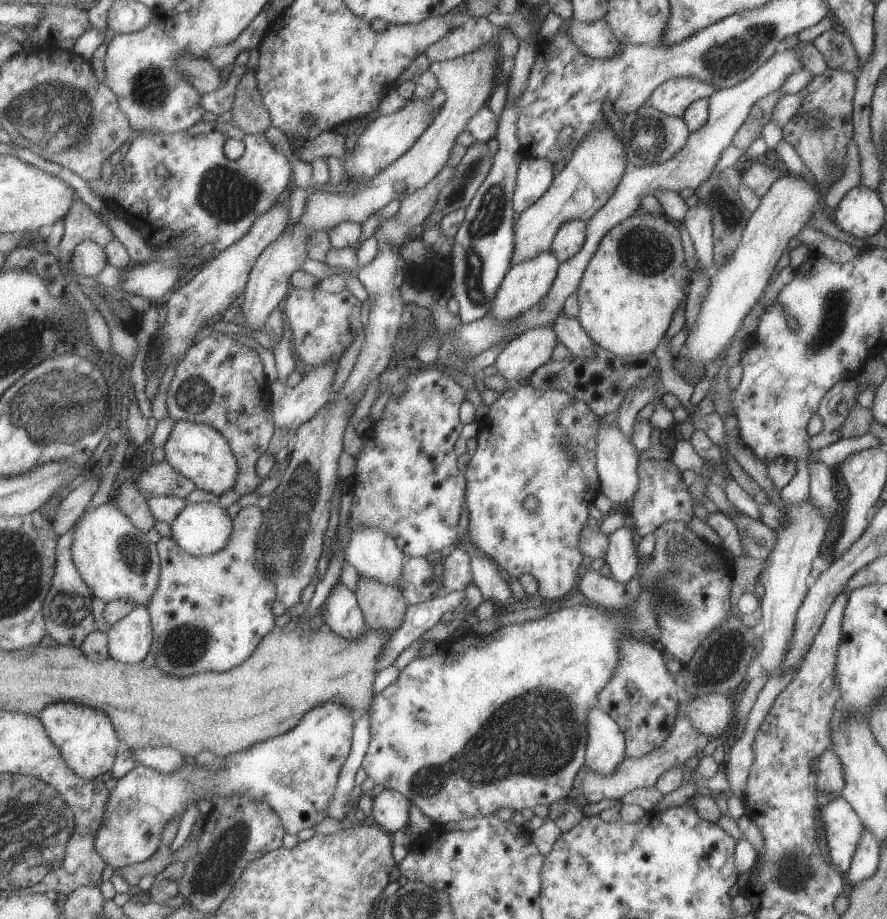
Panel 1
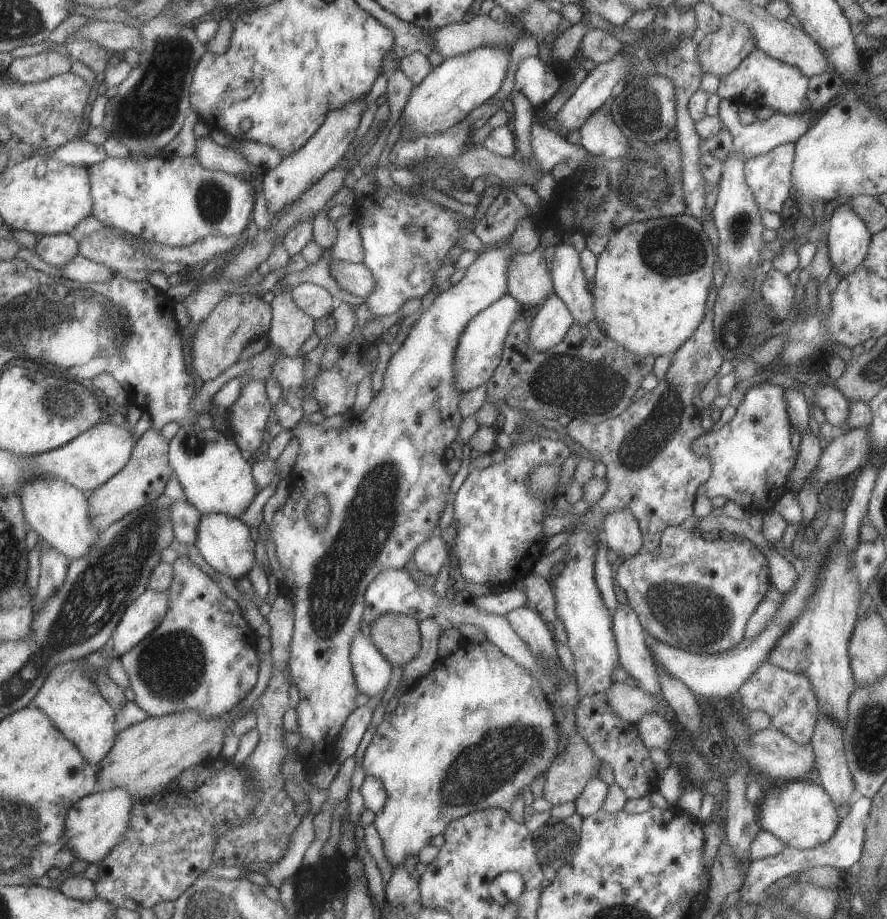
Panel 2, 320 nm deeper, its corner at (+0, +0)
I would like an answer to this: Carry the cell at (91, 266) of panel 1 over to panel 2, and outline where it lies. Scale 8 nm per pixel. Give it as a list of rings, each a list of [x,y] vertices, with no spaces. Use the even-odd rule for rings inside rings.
[[[67,233],[39,235],[35,252],[41,256],[44,262],[62,267],[80,253],[80,246],[76,237]]]

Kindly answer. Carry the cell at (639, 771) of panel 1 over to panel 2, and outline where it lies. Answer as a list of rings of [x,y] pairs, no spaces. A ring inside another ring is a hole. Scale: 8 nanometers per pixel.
[[[577,732],[572,735],[565,748],[561,754],[554,758],[554,761],[544,773],[542,797],[552,806],[563,804],[564,802],[574,802],[585,784],[593,778],[591,775],[595,775],[597,778],[597,769],[601,763],[595,758],[591,749],[584,743],[584,740]]]

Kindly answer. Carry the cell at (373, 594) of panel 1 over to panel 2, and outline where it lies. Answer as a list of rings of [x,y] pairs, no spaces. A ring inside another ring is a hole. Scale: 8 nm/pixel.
[[[385,613],[370,625],[370,641],[391,666],[403,666],[420,649],[419,623],[401,613]]]

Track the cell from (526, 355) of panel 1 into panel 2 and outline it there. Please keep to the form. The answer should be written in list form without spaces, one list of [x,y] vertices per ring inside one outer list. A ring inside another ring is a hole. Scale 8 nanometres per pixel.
[[[553,292],[536,308],[528,330],[528,343],[539,352],[550,349],[564,337],[572,323],[565,303]]]

